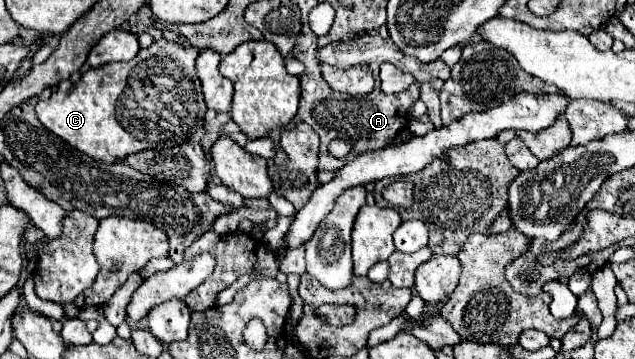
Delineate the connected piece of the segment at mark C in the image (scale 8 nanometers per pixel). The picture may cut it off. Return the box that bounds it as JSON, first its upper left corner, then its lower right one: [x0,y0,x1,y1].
[35,39,207,163]

